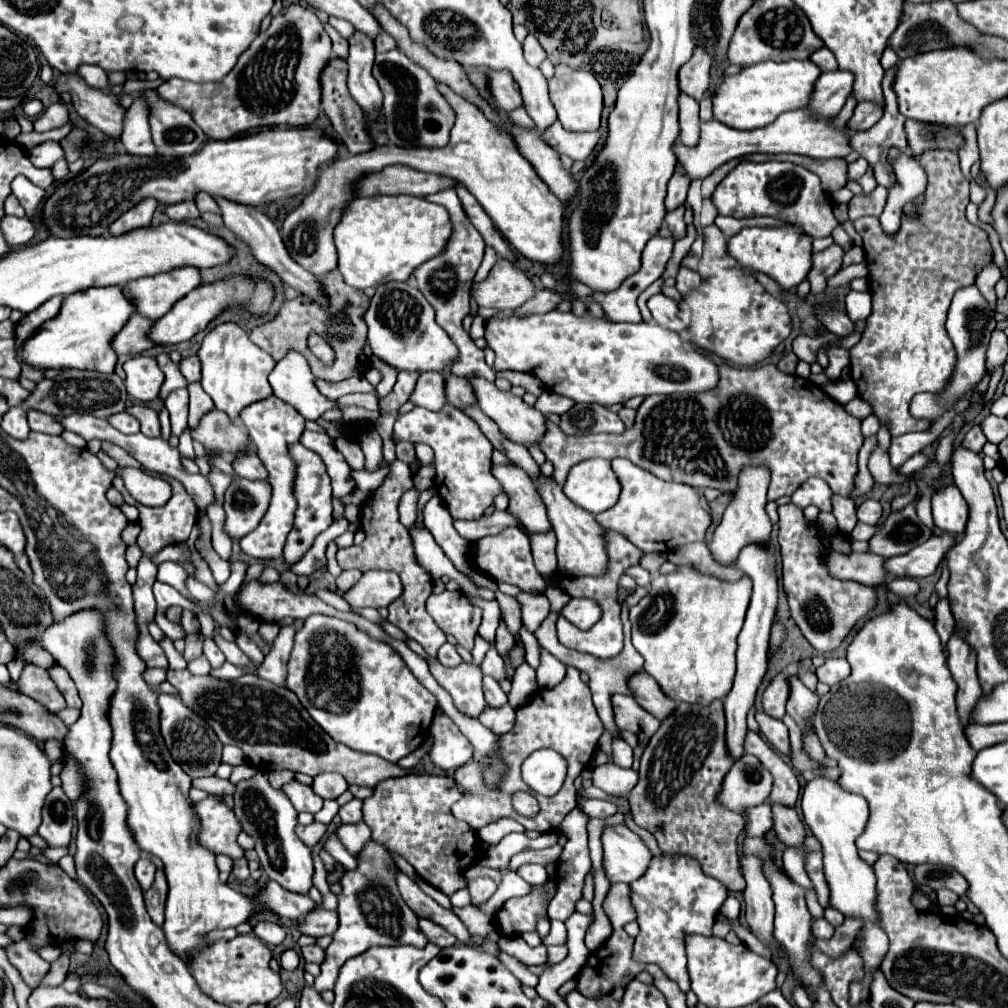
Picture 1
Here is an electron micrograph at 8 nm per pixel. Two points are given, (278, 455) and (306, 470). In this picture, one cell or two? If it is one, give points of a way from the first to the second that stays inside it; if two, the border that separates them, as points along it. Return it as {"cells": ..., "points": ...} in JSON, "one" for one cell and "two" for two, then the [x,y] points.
{"cells":"two","points":[[284,547],[287,536],[293,529],[294,513],[297,509],[297,501],[293,494],[296,466],[289,454],[289,446],[300,441]]}

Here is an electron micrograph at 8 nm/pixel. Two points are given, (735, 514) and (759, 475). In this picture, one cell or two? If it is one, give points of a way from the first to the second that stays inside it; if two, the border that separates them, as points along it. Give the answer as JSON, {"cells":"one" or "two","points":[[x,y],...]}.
{"cells":"one","points":[[731,511]]}

